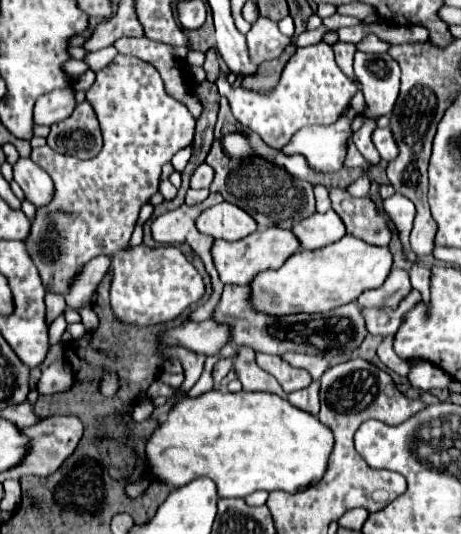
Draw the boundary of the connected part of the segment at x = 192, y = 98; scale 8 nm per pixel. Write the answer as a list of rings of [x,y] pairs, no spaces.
[[[122,37],[114,43],[114,47],[120,55],[134,55],[152,63],[162,75],[168,95],[178,99],[182,105],[186,105],[196,119],[202,115],[202,103],[188,77],[186,63],[174,57],[174,47],[152,41],[148,37],[138,37],[138,39]]]

